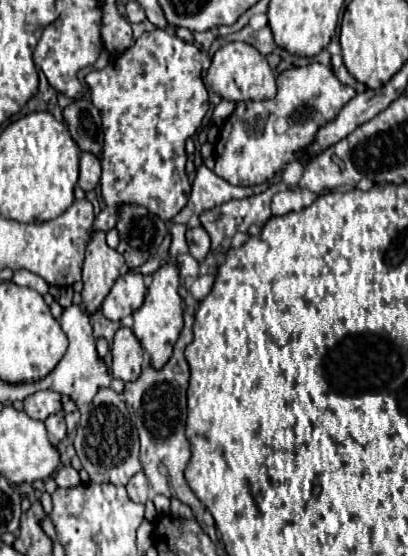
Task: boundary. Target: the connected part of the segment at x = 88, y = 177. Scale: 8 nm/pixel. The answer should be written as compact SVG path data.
M81 152L81 166L79 166L79 186L83 192L91 192L97 188L101 180L101 162L95 160L95 156L87 156L87 152Z

